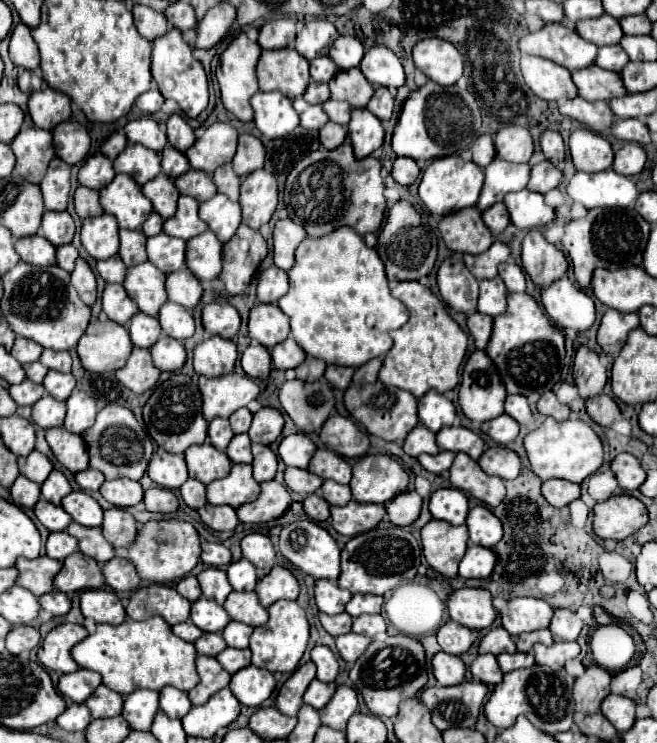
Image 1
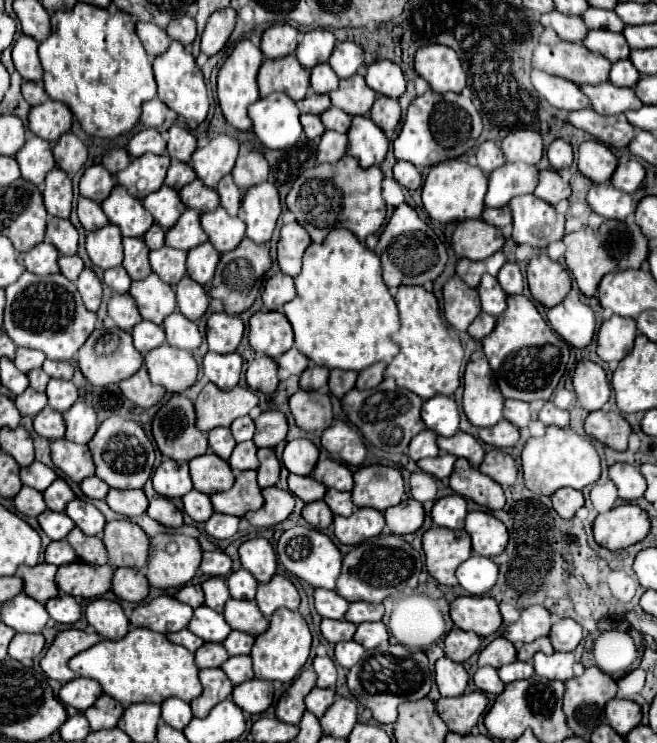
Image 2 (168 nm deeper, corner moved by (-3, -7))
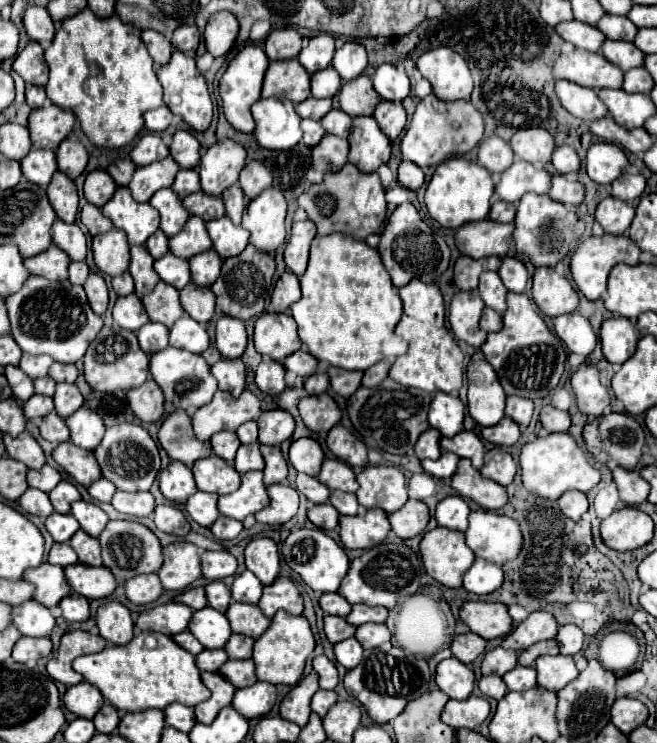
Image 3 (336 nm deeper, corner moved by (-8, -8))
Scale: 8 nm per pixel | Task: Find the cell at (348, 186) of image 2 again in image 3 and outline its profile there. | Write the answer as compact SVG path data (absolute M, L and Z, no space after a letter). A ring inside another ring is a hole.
M347 163L339 173L327 173L321 183L311 185L297 199L299 207L307 211L309 219L317 227L317 235L347 233L355 239L365 241L367 235L379 233L387 217L385 189L377 173L359 173L355 165Z

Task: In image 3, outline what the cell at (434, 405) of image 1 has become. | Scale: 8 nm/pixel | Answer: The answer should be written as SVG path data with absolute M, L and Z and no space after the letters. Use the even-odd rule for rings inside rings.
M435 393L429 407L429 425L441 431L445 437L453 437L463 429L465 405L459 397L447 393Z

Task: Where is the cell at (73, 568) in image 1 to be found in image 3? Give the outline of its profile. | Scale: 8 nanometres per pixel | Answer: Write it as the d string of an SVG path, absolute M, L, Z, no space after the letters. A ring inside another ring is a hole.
M75 563L75 565L67 565L65 567L65 577L71 585L71 589L87 599L103 599L109 597L117 583L115 583L115 575L101 567L91 567L91 565L83 565L83 563Z

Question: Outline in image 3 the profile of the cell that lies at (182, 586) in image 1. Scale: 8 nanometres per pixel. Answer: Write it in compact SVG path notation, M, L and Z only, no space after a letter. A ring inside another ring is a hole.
M195 587L195 589L187 589L183 593L179 593L175 597L175 601L189 605L191 609L203 609L207 607L207 599L205 599L205 589L203 587Z

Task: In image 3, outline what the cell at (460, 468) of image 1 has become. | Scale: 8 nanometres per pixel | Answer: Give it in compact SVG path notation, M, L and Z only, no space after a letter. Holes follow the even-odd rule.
M461 459L459 467L453 475L451 487L461 495L475 503L479 503L483 509L497 511L507 503L507 491L503 485L485 479L477 469L473 469L471 461Z

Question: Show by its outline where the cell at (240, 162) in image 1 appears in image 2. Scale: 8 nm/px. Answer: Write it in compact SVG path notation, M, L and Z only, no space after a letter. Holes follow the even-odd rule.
M248 152L244 156L238 156L236 166L232 170L234 182L238 184L238 188L248 190L254 184L262 184L268 178L268 162L260 152Z

